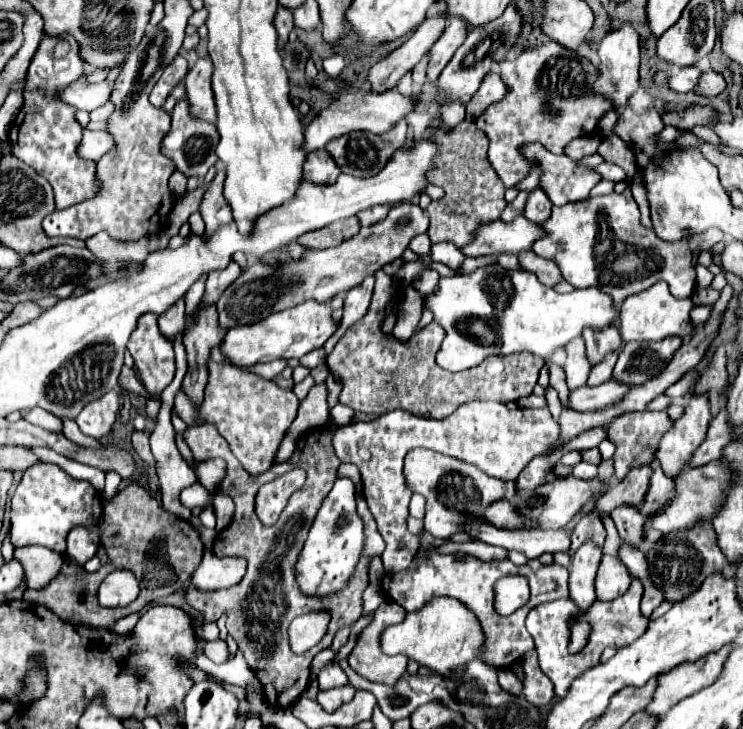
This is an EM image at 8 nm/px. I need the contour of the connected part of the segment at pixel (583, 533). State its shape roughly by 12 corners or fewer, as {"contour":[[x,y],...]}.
{"contour":[[585,513],[571,533],[569,555],[585,539],[603,547],[605,527],[597,513]]}

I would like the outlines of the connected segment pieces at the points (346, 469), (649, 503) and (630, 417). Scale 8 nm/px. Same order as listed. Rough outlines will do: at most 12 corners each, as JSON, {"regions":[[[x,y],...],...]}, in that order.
{"regions":[[[342,463],[338,477],[350,478],[362,493],[361,476],[356,465]],[[657,465],[651,475],[651,487],[645,495],[643,515],[653,511],[673,491],[673,479],[665,477]],[[665,411],[625,413],[607,425],[615,477],[655,463]]]}

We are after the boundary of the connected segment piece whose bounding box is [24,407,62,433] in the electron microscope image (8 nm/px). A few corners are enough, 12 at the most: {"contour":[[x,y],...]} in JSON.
{"contour":[[40,407],[25,417],[48,431],[62,432],[62,421]]}

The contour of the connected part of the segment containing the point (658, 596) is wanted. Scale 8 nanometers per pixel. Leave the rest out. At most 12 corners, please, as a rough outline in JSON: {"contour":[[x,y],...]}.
{"contour":[[645,587],[641,613],[650,618],[663,603],[663,591]]}

